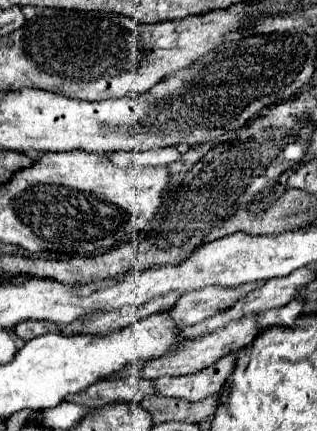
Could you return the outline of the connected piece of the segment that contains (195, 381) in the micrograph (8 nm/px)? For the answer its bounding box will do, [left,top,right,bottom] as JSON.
[154,353,236,401]

